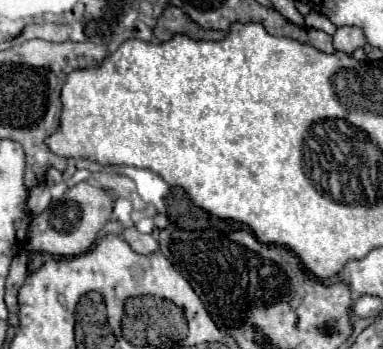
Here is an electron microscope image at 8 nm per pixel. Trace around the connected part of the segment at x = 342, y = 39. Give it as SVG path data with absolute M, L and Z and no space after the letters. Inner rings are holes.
M340 27L334 33L334 47L336 47L336 51L342 51L342 53L350 55L354 49L364 47L364 43L366 43L364 33L358 27Z

